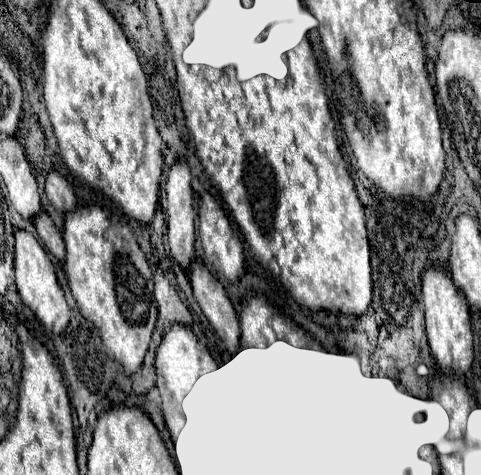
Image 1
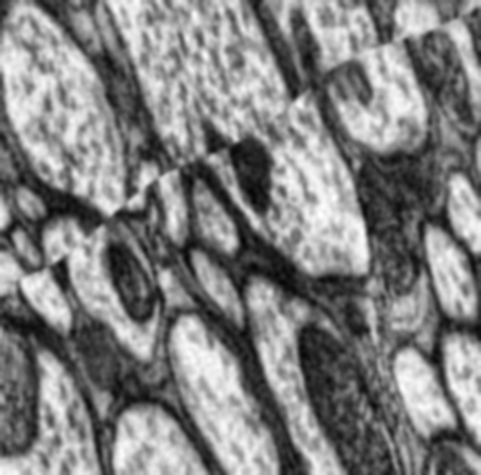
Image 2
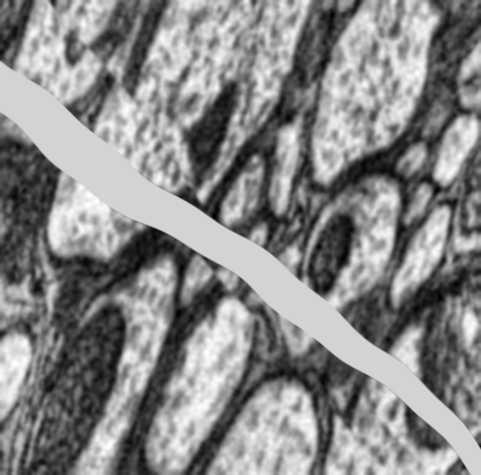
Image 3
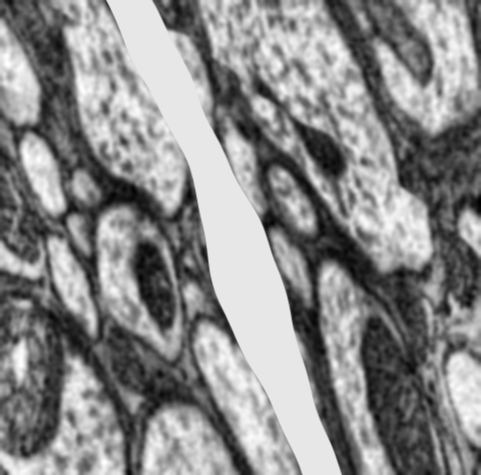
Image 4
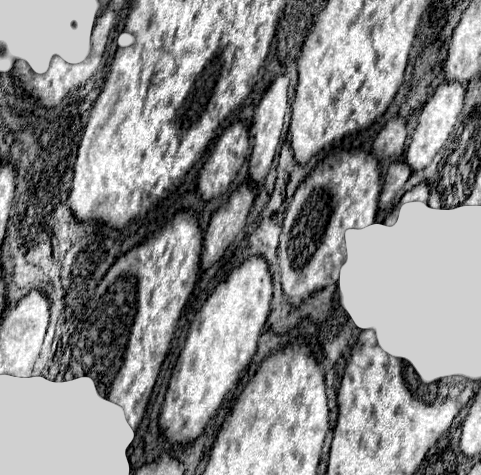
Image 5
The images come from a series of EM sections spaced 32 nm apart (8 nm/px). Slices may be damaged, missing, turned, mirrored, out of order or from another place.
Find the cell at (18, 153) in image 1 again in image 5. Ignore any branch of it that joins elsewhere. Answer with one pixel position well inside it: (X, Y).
(439, 114)

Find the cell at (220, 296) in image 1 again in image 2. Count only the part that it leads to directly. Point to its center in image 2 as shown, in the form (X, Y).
(216, 281)

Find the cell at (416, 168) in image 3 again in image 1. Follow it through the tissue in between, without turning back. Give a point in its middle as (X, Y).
(61, 193)

